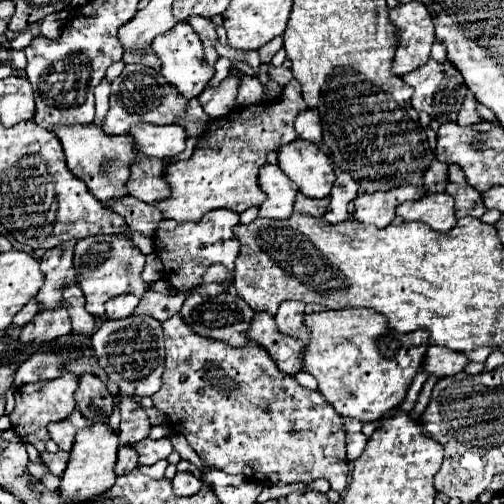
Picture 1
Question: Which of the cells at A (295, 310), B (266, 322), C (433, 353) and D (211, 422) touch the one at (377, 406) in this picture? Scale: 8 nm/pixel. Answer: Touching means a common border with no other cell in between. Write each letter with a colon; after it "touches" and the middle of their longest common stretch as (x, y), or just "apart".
A: touches (306, 328)
B: touches (299, 355)
C: touches (423, 357)
D: touches (330, 403)

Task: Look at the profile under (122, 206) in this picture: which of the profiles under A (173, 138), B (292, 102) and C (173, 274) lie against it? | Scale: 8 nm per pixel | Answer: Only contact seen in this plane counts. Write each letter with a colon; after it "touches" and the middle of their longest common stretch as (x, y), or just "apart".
A: apart
B: touches (160, 211)
C: touches (156, 228)

